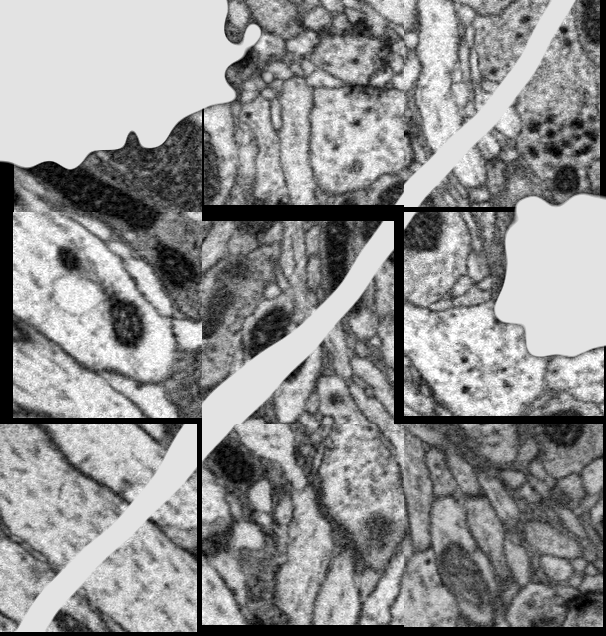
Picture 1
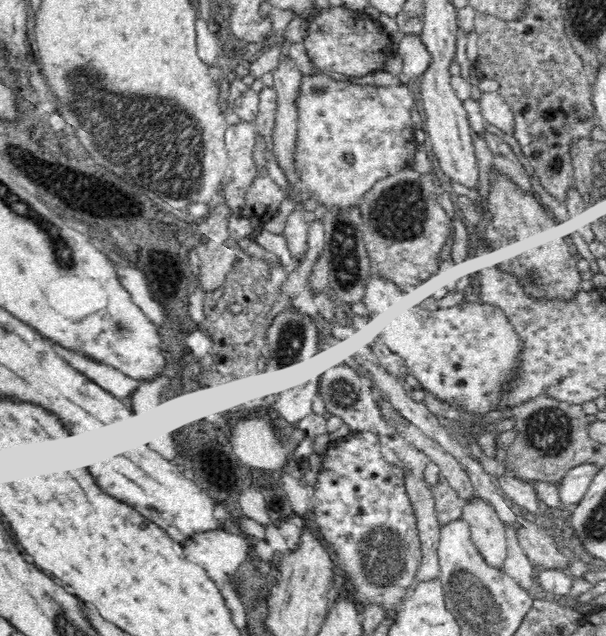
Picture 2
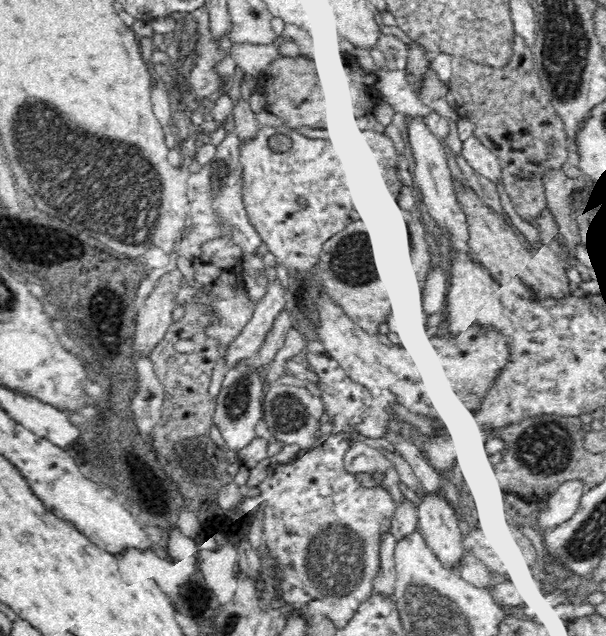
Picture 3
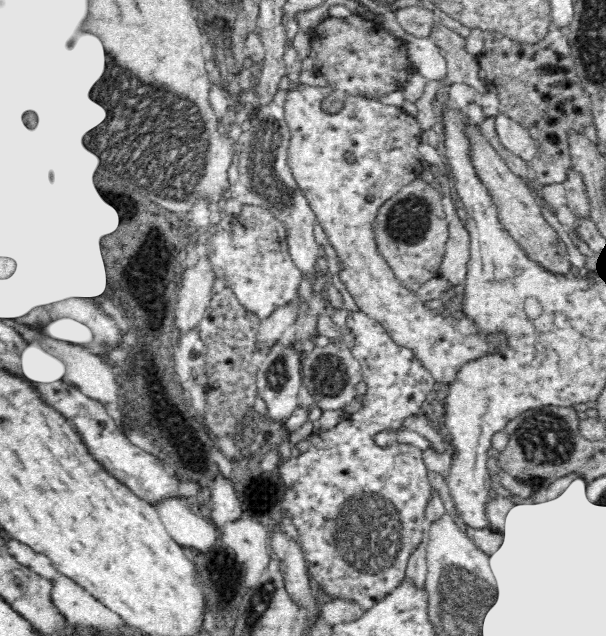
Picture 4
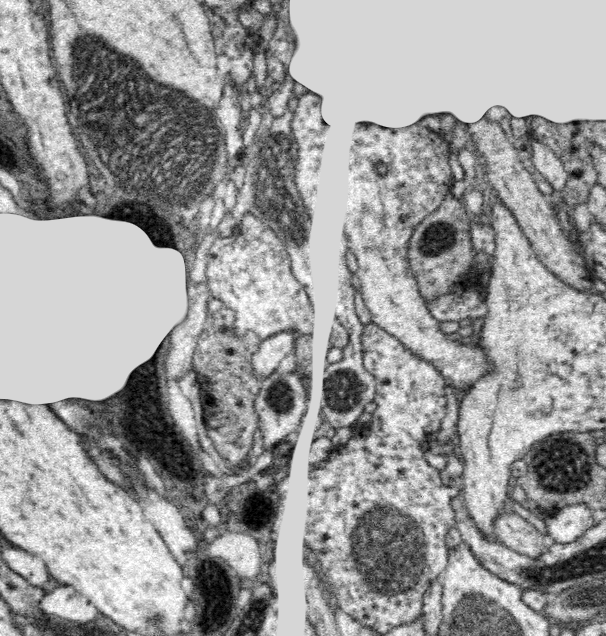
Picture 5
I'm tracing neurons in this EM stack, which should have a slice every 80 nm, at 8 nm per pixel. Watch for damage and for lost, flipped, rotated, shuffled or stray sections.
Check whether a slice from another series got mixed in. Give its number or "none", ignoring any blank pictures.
none

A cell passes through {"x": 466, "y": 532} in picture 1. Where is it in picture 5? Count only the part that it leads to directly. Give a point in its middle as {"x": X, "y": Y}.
{"x": 486, "y": 628}

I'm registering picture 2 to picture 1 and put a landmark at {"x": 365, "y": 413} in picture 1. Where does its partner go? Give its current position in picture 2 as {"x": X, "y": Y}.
{"x": 377, "y": 410}

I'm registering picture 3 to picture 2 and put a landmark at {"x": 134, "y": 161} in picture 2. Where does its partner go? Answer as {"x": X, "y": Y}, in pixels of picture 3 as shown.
{"x": 93, "y": 215}

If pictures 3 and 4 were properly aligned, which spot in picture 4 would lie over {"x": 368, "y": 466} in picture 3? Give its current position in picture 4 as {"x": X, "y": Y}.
{"x": 396, "y": 443}

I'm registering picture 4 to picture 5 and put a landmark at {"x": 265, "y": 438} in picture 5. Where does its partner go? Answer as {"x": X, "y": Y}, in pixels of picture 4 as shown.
{"x": 262, "y": 424}

